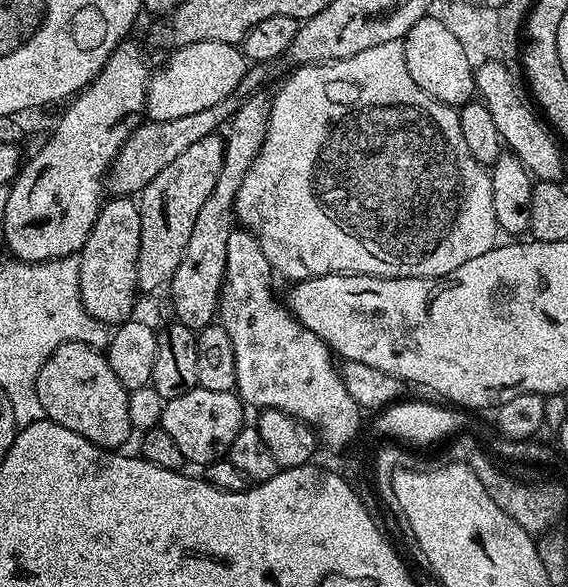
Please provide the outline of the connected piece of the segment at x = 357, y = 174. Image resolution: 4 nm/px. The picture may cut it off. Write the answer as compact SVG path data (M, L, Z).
M390 41L389 43L381 43L381 47L369 47L369 51L361 51L361 55L353 55L349 59L325 61L321 65L300 65L291 72L295 73L289 74L290 72L288 72L286 74L286 77L288 76L287 82L276 91L275 98L273 96L270 98L271 110L269 111L263 146L259 148L255 162L249 167L249 171L237 191L233 208L238 224L247 232L252 233L257 239L257 243L261 243L261 251L265 255L265 259L269 259L272 270L278 276L280 273L281 276L288 277L288 282L291 283L303 281L307 277L320 277L330 273L360 273L363 277L444 277L449 275L449 271L457 271L457 267L461 267L461 263L469 263L469 259L477 259L477 255L485 255L485 251L495 248L500 240L501 230L497 223L497 214L493 211L491 174L481 163L477 163L477 159L473 159L473 155L469 155L469 146L465 144L465 135L461 135L458 108L425 95L425 91L421 91L421 87L417 87L417 83L413 83L413 75L409 75L409 67L405 67L405 51L402 41Z

